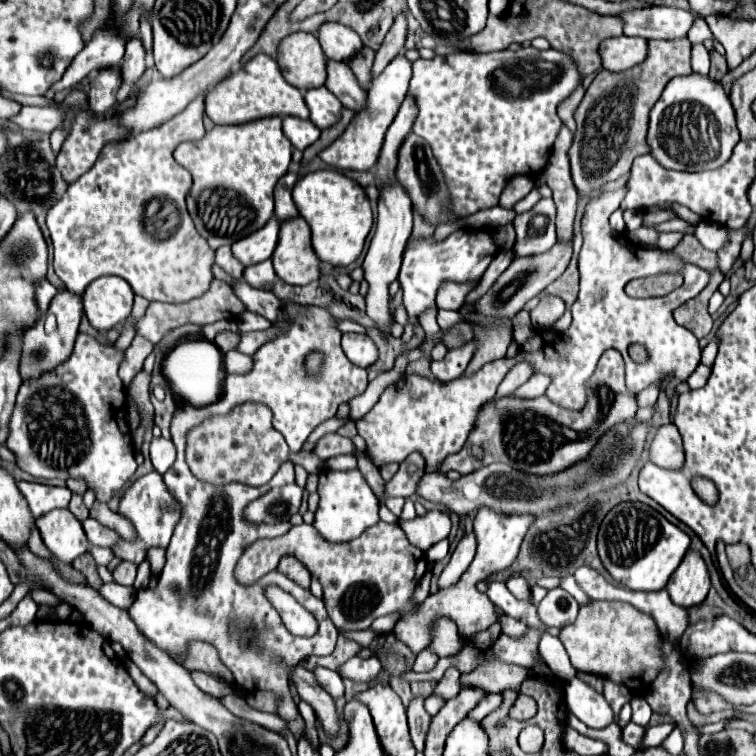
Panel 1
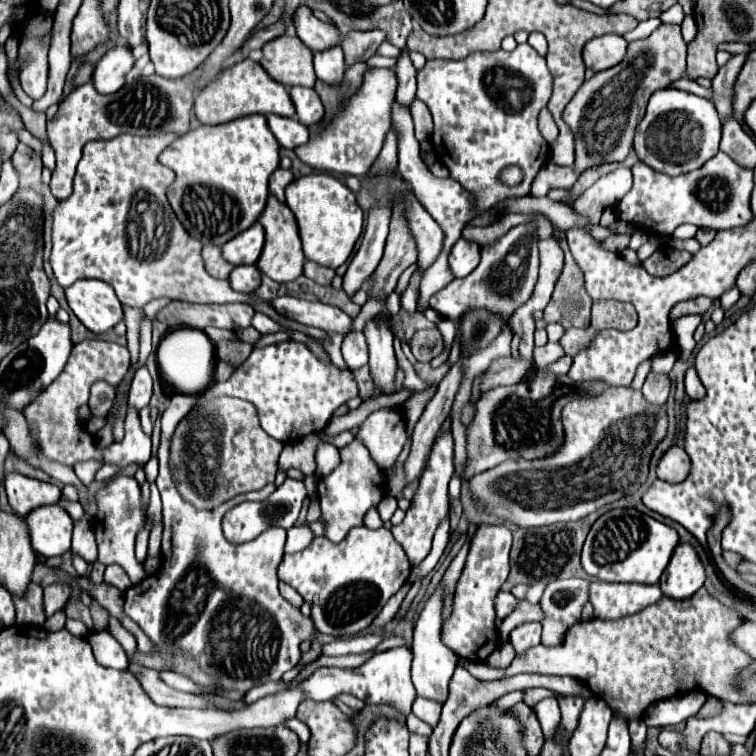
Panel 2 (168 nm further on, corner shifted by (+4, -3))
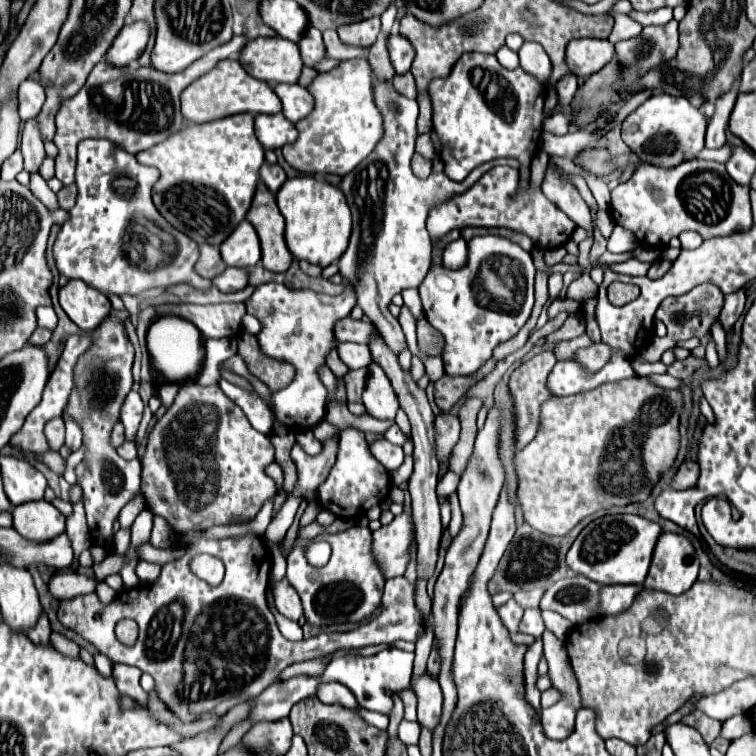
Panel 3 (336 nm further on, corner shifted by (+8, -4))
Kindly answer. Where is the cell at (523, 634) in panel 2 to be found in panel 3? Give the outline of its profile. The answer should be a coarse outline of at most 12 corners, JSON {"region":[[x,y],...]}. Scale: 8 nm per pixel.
{"region":[[540,608],[524,612],[520,632],[542,636]]}

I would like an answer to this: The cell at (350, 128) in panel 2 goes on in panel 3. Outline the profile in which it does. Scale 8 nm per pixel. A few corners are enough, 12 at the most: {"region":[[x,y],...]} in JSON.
{"region":[[370,64],[318,74],[284,160],[352,172],[382,138]]}

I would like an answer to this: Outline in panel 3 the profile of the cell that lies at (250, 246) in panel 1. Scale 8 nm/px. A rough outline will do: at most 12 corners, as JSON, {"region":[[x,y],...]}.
{"region":[[242,220],[220,246],[226,266],[256,266],[260,242]]}

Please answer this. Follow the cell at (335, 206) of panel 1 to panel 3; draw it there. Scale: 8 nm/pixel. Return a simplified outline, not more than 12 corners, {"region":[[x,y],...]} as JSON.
{"region":[[296,176],[276,202],[296,260],[344,254],[352,216],[340,188]]}

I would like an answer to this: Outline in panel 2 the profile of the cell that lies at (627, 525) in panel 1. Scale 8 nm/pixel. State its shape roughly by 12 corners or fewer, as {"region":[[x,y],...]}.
{"region":[[636,509],[592,525],[582,567],[654,585],[680,537]]}

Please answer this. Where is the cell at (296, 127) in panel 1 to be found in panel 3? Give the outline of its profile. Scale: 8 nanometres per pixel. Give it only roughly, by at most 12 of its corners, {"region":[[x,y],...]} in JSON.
{"region":[[258,114],[254,130],[266,150],[296,140],[290,120],[278,114]]}

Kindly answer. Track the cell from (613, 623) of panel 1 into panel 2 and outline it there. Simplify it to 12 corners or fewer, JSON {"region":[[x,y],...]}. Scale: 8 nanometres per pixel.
{"region":[[702,587],[622,619],[578,621],[488,681],[570,675],[616,715],[694,687],[746,703],[740,613]]}

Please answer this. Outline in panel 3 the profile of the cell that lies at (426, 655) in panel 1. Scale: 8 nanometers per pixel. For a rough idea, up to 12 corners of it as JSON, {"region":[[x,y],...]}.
{"region":[[424,674],[414,682],[418,724],[434,732],[442,712],[440,684]]}

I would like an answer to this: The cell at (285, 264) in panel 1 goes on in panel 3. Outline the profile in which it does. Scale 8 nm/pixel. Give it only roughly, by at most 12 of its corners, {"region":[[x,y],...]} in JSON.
{"region":[[264,182],[256,186],[246,220],[256,228],[262,266],[286,272],[292,254],[284,216]]}

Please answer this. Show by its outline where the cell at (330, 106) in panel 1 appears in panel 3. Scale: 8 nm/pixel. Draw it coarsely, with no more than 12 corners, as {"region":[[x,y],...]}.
{"region":[[276,84],[282,114],[294,124],[314,108],[300,84]]}

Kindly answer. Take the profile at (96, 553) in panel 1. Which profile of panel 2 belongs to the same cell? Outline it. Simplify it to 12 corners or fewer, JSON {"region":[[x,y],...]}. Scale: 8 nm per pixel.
{"region":[[92,519],[74,525],[72,553],[88,563],[98,557]]}

